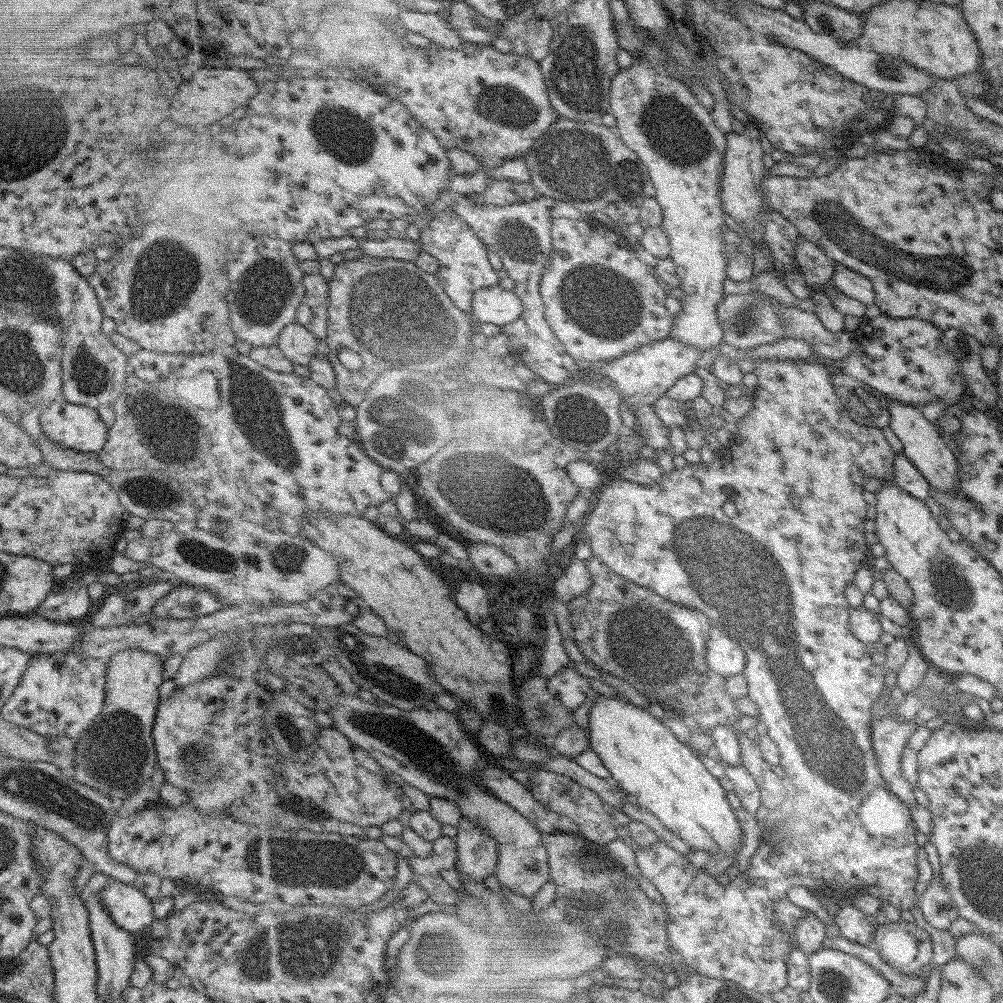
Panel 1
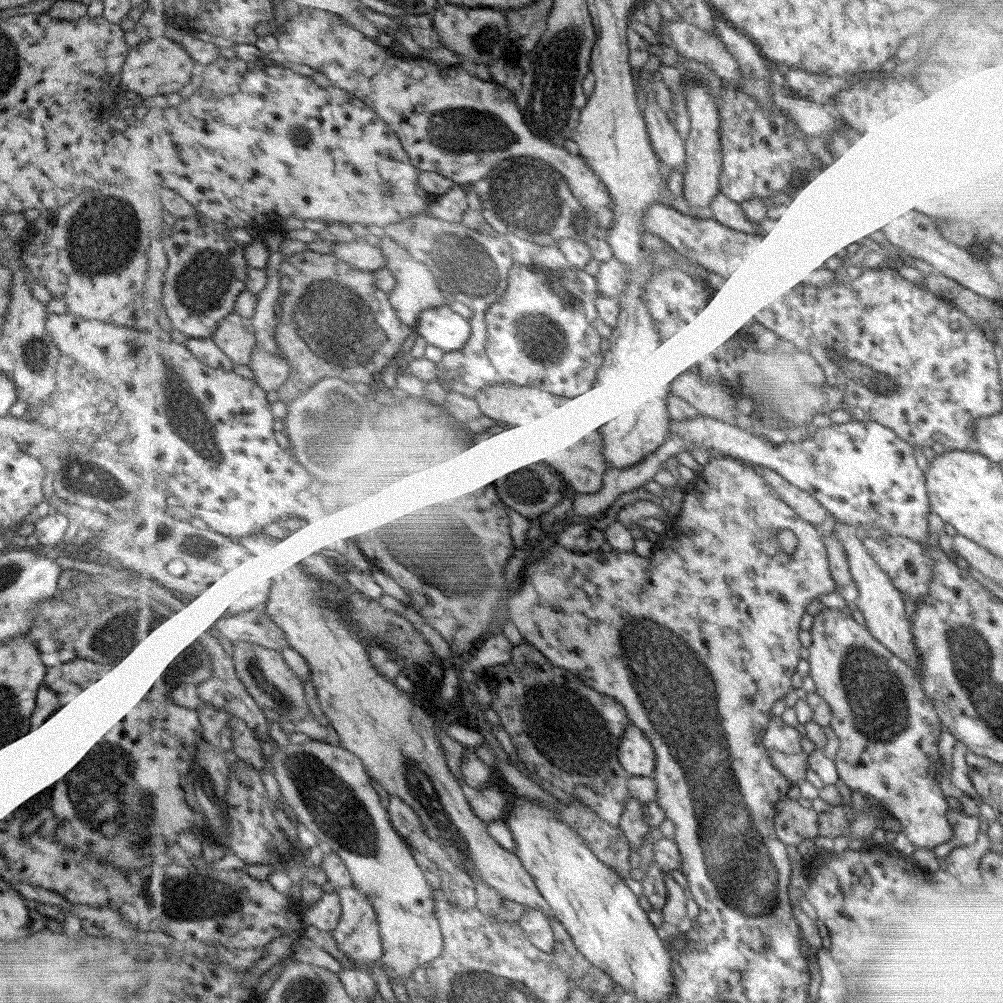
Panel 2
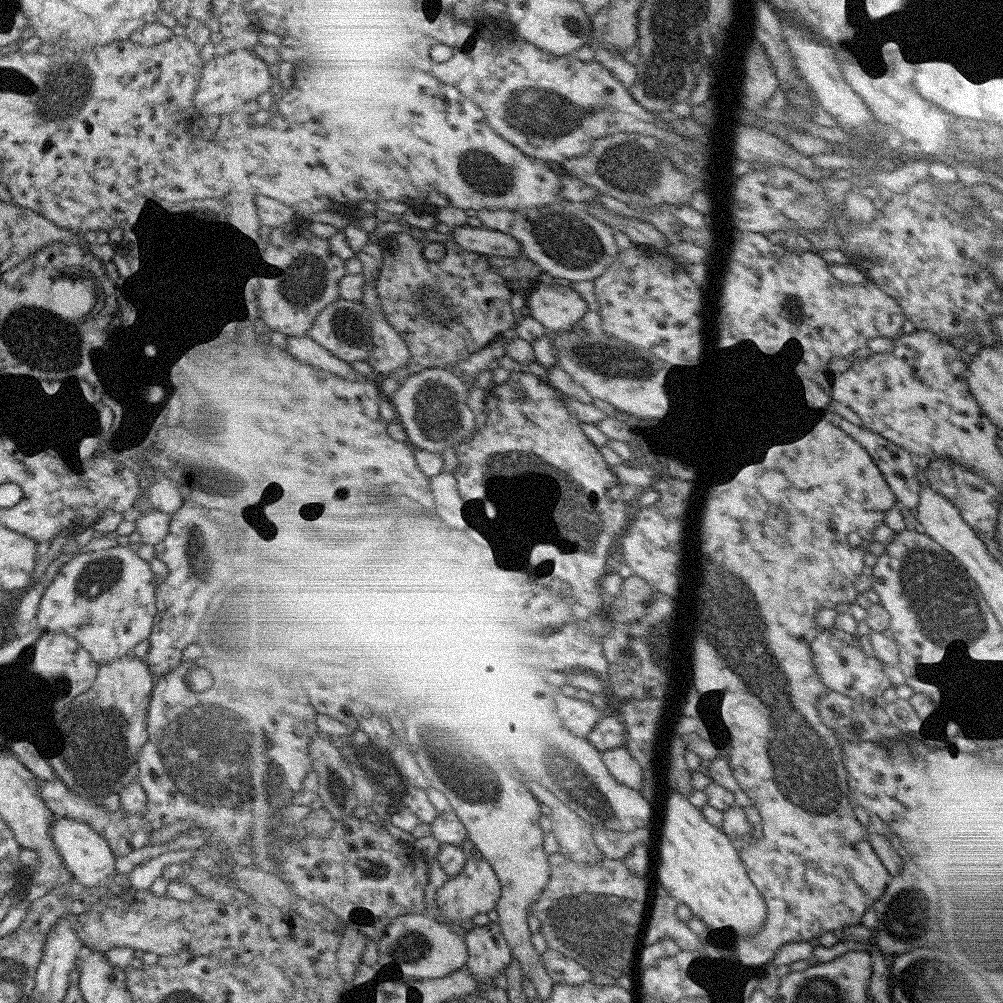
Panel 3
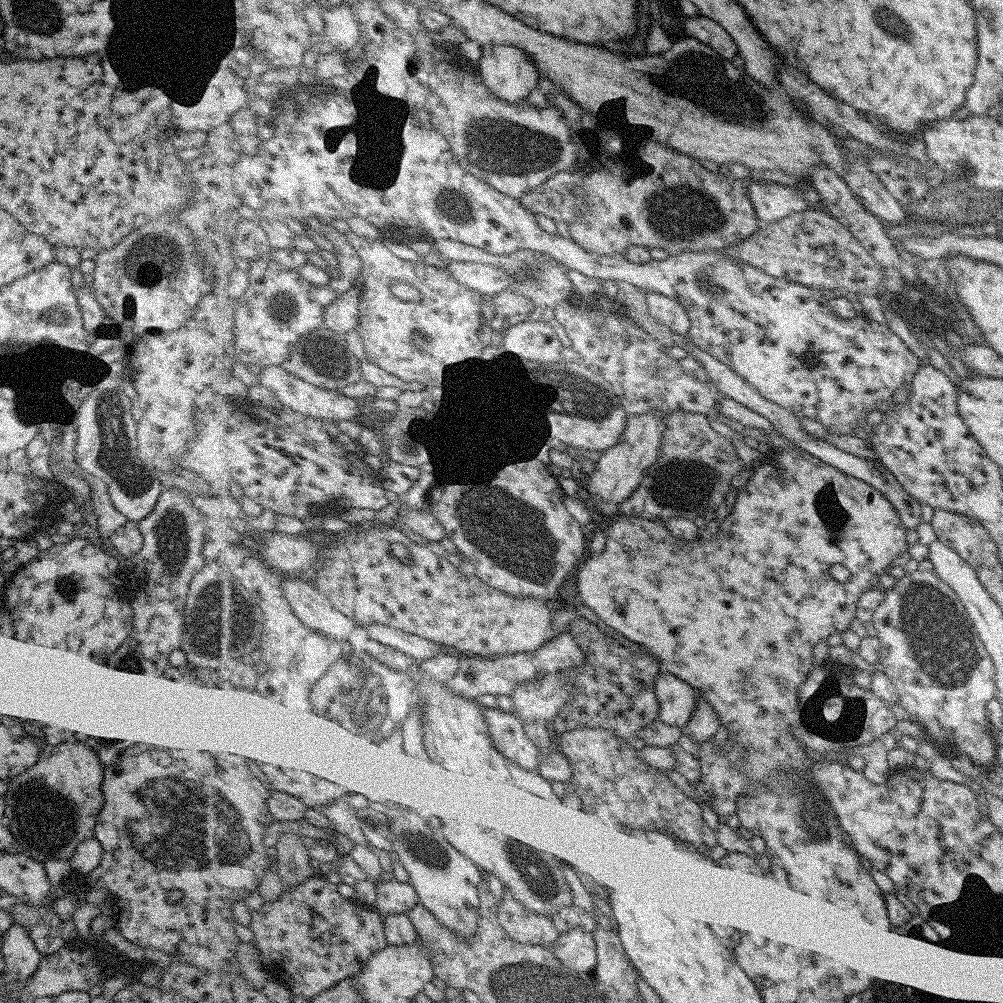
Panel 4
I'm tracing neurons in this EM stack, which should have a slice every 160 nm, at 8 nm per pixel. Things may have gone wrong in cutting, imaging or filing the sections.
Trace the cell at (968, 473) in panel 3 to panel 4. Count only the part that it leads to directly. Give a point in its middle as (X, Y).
(965, 534)

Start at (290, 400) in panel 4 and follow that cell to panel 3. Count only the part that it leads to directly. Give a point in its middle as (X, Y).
(306, 349)

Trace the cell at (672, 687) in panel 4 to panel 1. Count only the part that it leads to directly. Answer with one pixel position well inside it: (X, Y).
(724, 656)

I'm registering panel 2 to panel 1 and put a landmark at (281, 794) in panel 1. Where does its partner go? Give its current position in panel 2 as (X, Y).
(179, 820)

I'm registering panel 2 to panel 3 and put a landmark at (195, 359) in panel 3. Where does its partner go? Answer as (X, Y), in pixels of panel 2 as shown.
(99, 361)

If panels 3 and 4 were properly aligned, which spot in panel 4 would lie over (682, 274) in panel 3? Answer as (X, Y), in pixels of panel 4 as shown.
(633, 309)

